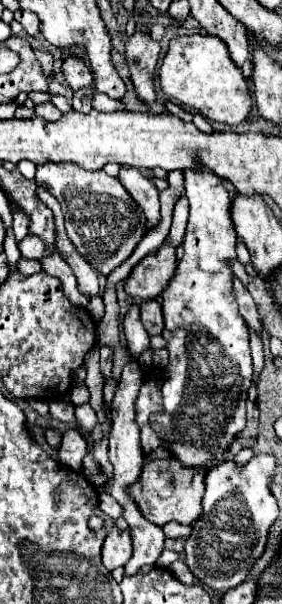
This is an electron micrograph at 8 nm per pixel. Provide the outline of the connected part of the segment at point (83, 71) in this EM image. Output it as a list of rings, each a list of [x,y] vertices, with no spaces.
[[[78,57],[64,59],[62,73],[64,73],[64,79],[68,81],[68,87],[72,91],[78,91],[82,87],[90,87],[92,85],[92,71]]]

